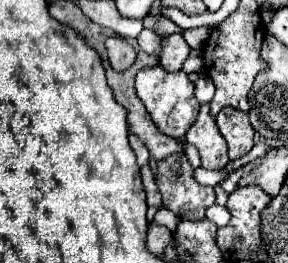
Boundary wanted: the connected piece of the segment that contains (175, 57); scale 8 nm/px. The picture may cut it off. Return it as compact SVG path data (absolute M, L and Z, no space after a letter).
M181 34L165 36L163 42L161 42L159 64L167 72L177 72L177 70L181 70L181 66L183 66L189 52L191 52L191 48L187 46L187 42L183 40Z

